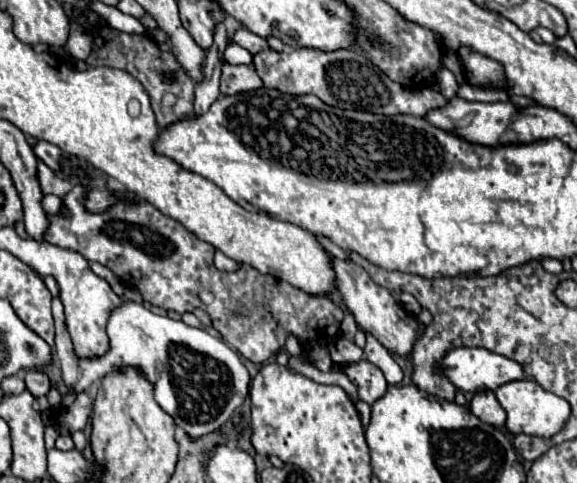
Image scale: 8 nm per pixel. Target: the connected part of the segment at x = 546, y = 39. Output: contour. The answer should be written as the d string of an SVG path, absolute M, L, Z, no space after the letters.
M537 27L537 29L533 29L531 33L531 39L533 41L537 41L537 43L555 43L555 35L549 31L549 29L545 29L545 27Z

